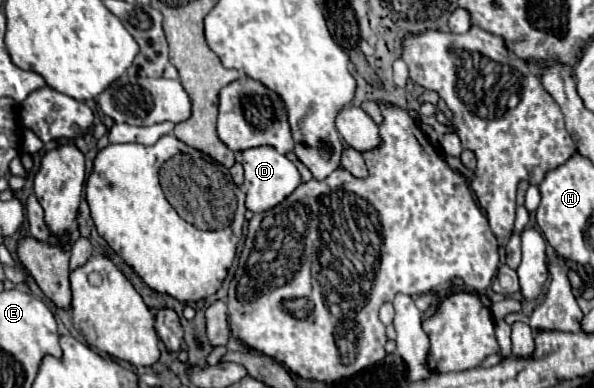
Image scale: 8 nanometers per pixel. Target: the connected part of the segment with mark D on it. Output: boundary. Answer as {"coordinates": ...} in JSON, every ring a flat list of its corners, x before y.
{"coordinates":[[258,146,242,152,235,152,236,162,244,169,243,188,246,190,246,208,252,212,266,212,290,196,300,184,300,172,296,166,270,146]]}

